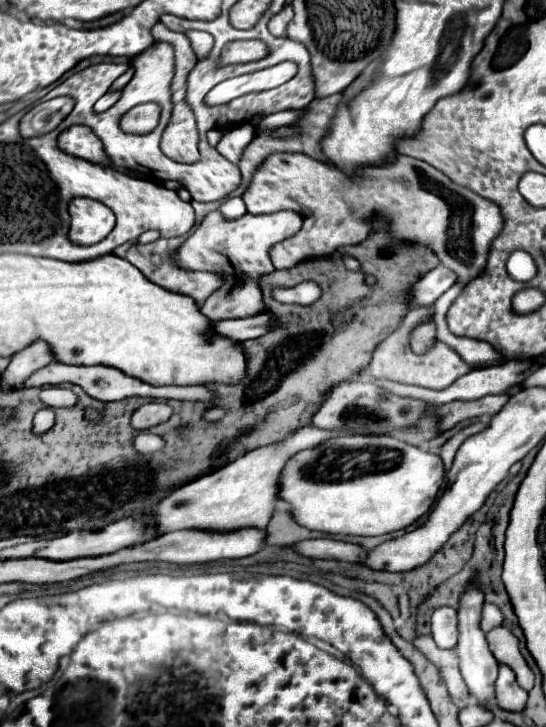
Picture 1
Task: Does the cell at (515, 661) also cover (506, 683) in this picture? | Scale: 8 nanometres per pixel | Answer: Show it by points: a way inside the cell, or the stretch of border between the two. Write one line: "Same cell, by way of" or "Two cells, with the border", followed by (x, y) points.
Two cells, with the border (499, 664), (503, 664), (507, 667), (510, 667), (514, 671), (514, 674), (516, 675), (516, 682), (518, 682), (518, 684), (524, 690), (529, 691)

